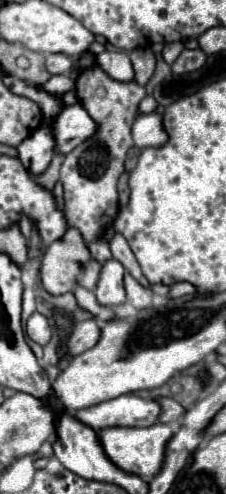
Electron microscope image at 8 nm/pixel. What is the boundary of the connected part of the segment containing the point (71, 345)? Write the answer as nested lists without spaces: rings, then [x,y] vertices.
[[[96,319],[82,321],[74,327],[74,331],[68,339],[68,351],[72,355],[80,355],[86,349],[92,349],[92,345],[96,345],[96,341],[100,341],[100,325],[96,323]]]

